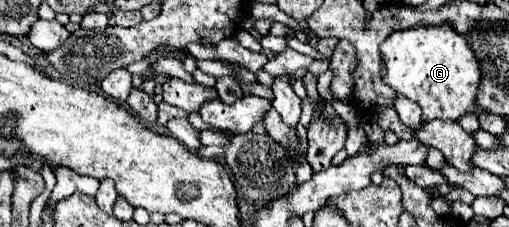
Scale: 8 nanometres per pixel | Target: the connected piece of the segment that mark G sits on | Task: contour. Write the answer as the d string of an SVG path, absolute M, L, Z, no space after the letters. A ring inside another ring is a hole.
M447 21L445 25L417 25L391 33L383 45L381 55L385 63L383 81L399 95L419 103L423 119L461 119L477 99L481 83L481 65L465 35L457 33Z

